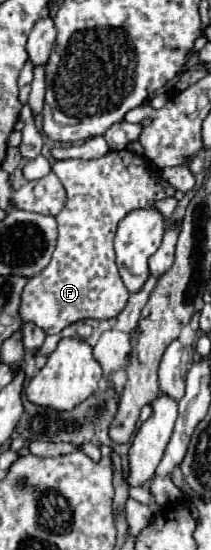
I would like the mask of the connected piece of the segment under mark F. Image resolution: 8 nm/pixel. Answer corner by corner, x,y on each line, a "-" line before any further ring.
130,149
110,151
94,161
84,161
84,159
56,161
52,165
52,173
56,173
56,177
62,181
66,189
66,205
56,215
58,243
50,265
40,275
32,277
26,283
18,309
22,323
34,323
46,335
60,333
64,327
84,319
112,319
124,309
130,293
124,287
114,263
114,233
118,229
118,221
122,221
122,217
126,217
126,213
134,209
156,207
158,201
174,197
176,193
176,189
166,179
162,179
160,171
152,167
144,155
138,155

